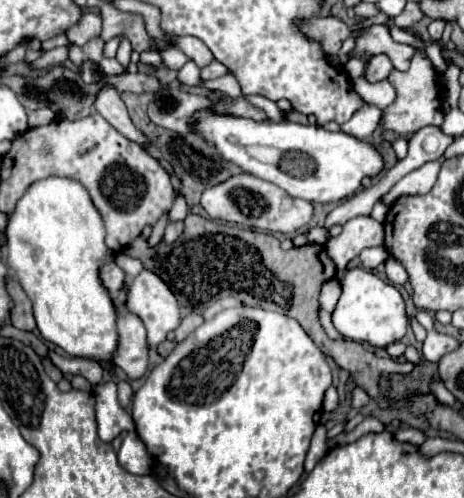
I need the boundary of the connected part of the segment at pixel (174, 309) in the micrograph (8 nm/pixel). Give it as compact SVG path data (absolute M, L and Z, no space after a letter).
M147 270L131 282L127 310L143 320L151 348L161 344L181 322L175 294L167 288L167 284L163 284L163 280L159 280L159 276L155 276L155 272Z

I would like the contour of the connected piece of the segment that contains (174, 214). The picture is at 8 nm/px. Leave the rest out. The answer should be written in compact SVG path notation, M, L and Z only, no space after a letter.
M179 194L179 196L175 198L173 208L171 208L169 214L167 214L167 222L169 222L169 224L171 224L171 222L181 222L187 214L189 214L189 206L187 206L185 198Z

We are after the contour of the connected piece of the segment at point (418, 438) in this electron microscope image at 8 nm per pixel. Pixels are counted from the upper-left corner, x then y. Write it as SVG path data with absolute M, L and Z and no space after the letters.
M416 428L398 429L394 434L397 440L401 440L401 442L411 442L411 444L417 446L420 446L426 439L425 434Z

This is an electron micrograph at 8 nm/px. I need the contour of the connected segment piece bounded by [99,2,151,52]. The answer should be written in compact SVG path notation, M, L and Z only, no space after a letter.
M103 2L103 6L99 6L99 8L101 8L101 18L103 18L101 38L105 42L109 42L111 38L117 38L117 36L127 36L131 40L133 50L137 50L137 52L151 50L151 36L145 32L141 16L121 12L109 2Z

